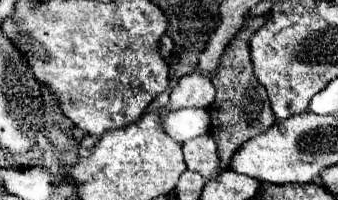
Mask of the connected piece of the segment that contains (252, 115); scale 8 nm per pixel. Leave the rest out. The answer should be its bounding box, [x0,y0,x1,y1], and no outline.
[208,17,276,171]

